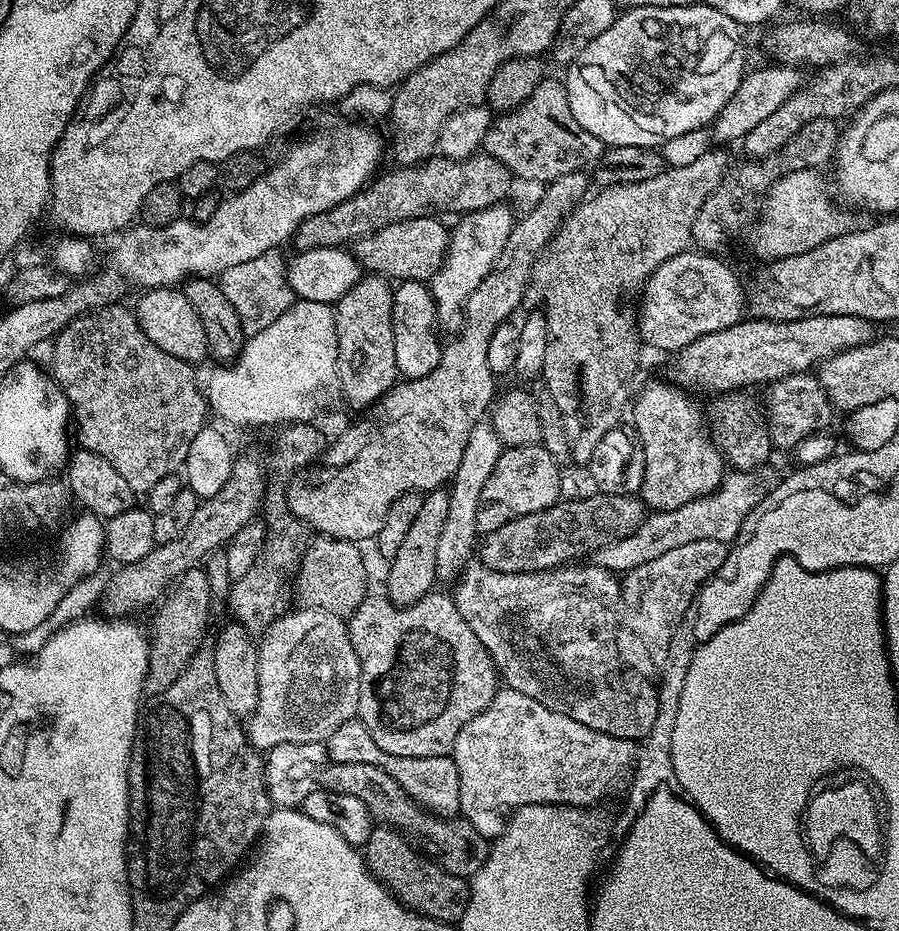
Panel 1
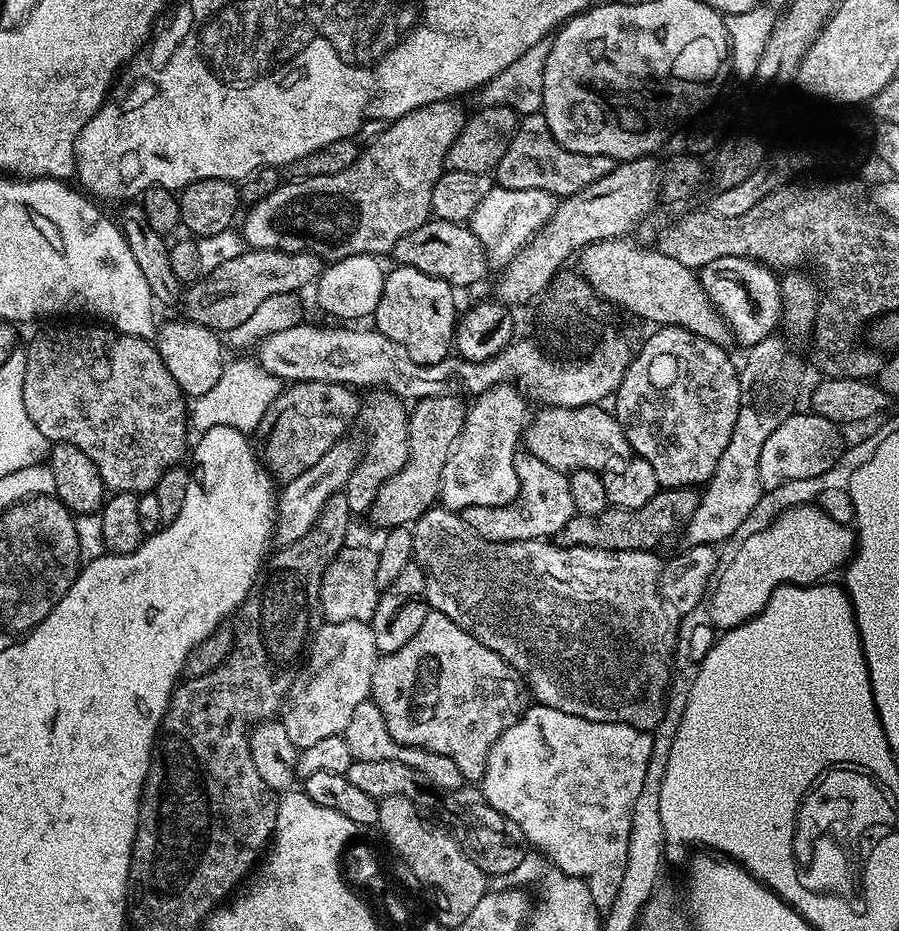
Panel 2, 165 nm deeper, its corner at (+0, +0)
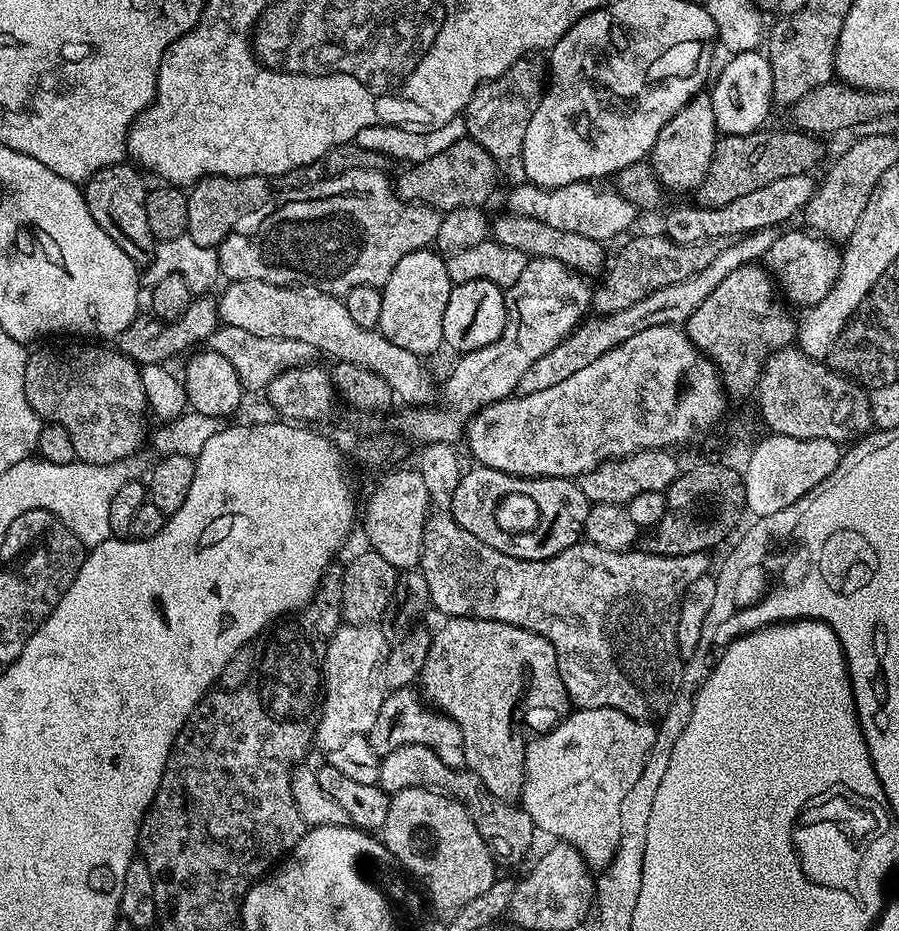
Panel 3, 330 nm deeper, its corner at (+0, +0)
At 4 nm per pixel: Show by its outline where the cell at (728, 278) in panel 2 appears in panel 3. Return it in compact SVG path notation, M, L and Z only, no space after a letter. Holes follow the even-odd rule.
M801 230L802 232L781 231L774 243L766 250L762 257L763 267L773 277L778 278L778 288L792 304L797 304L800 310L812 308L826 294L830 292L830 286L840 273L841 249L833 241L817 235L812 230Z

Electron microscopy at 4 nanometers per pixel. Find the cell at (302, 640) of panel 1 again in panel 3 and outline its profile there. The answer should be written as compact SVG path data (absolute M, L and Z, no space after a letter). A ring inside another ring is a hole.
M349 624L337 628L336 633L328 639L324 663L322 665L322 699L318 704L316 717L315 747L321 748L321 753L327 754L338 746L343 746L346 738L363 736L374 726L378 718L378 710L382 708L382 702L386 695L386 689L382 683L382 670L386 655L385 633L376 624Z

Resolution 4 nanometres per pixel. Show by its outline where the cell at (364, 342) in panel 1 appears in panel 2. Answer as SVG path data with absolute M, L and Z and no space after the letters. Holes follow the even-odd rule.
M387 390L373 391L370 396L372 397L365 399L362 404L362 421L364 420L364 428L368 431L368 444L366 440L360 464L354 474L350 474L348 485L342 489L343 495L348 495L347 511L352 514L367 513L371 509L380 487L394 478L402 466L406 466L408 456L412 453L410 412L405 401Z

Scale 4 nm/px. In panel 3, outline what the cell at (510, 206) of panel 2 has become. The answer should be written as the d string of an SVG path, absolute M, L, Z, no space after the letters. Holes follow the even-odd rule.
M583 180L557 188L539 188L536 184L520 182L508 196L507 211L518 216L538 218L558 230L582 234L582 238L609 242L615 236L623 237L623 232L635 222L638 209L626 202L626 198L622 198L622 194L618 194L615 187L596 187L600 186Z

